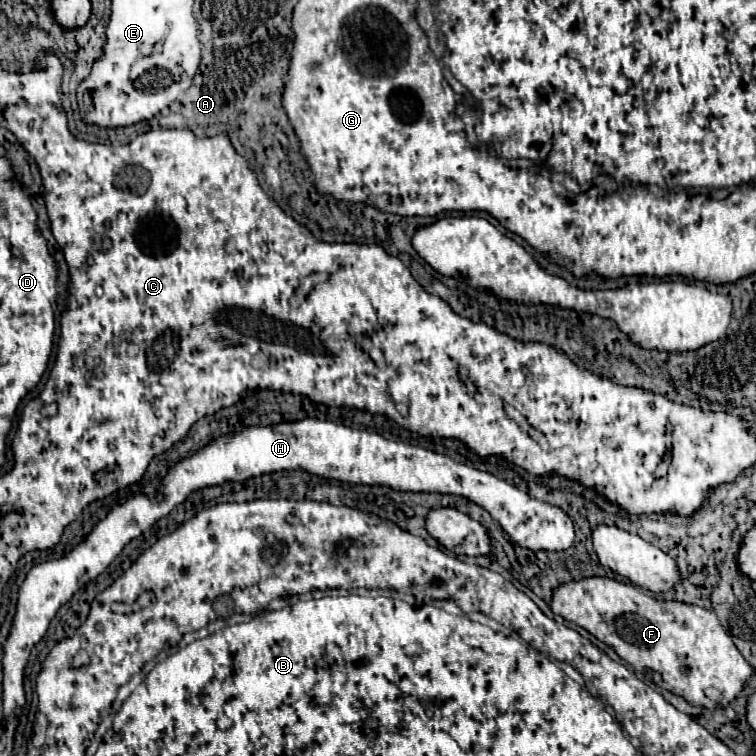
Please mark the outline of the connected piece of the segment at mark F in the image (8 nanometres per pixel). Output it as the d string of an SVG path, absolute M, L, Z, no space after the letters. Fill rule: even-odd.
M585 578L579 582L561 584L553 592L551 610L563 616L567 622L575 622L577 626L591 632L597 640L611 646L629 666L649 676L659 688L685 698L693 706L713 708L713 700L705 696L705 690L709 686L723 692L721 704L731 704L739 696L739 692L749 684L751 676L755 674L753 666L741 656L741 652L735 648L729 634L719 624L715 612L699 608L699 606L691 606L685 602L657 600L637 590L633 584L623 584L611 578Z

